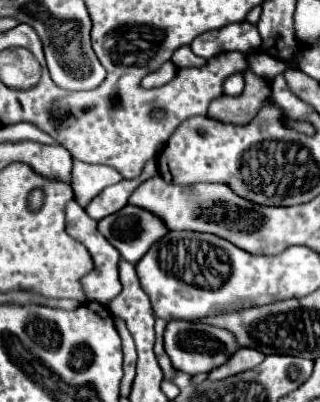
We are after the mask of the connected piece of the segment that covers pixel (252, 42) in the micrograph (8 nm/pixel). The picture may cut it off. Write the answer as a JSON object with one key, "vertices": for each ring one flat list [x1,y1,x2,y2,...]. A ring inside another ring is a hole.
{"vertices":[[241,21,241,23,231,23,221,29,199,35,191,43,191,49,195,55,203,59,211,59,225,51,253,52,259,48,261,42,256,26,247,21]]}

